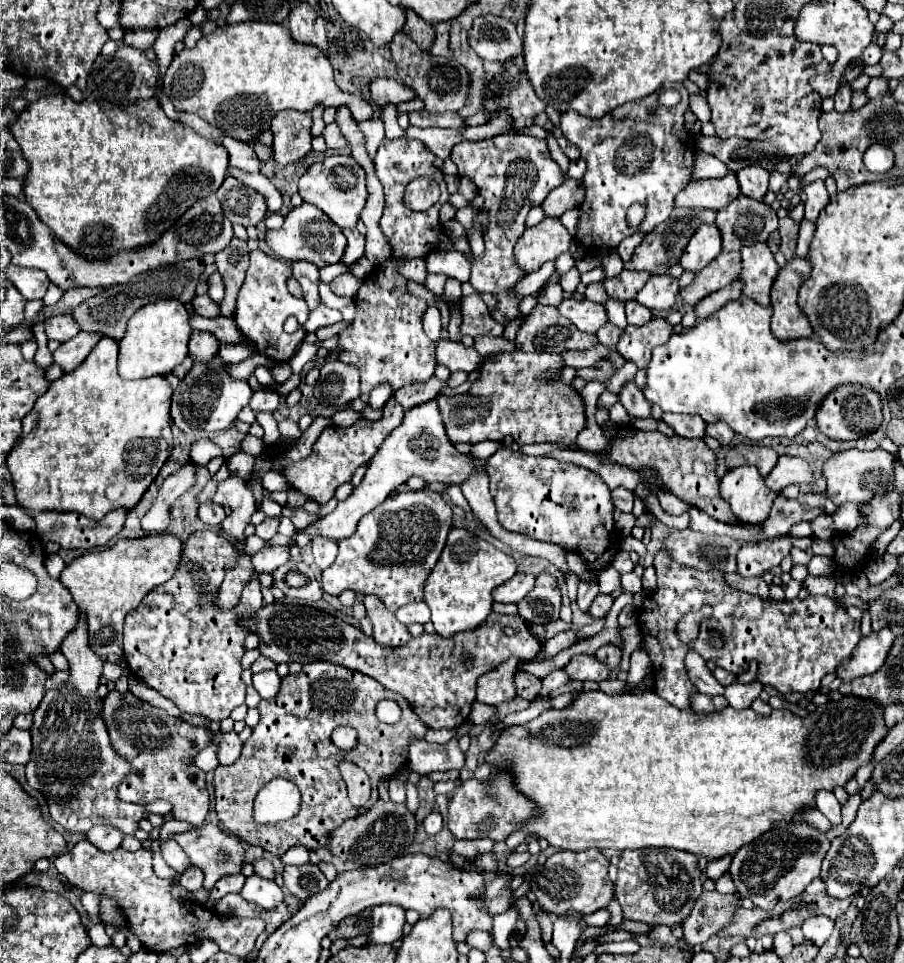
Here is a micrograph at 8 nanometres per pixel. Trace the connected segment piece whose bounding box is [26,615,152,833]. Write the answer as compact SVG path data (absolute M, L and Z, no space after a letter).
M80 615L78 627L62 641L62 653L70 663L70 677L60 685L58 689L46 691L44 699L40 701L34 723L32 723L32 755L26 765L26 779L28 785L38 789L50 807L50 815L54 821L58 821L64 829L74 833L86 833L94 825L112 825L118 827L122 833L134 833L140 819L150 819L152 815L146 815L142 805L136 803L124 803L116 797L116 789L124 775L130 771L130 763L116 755L116 751L110 747L110 737L106 731L106 725L102 721L102 699L98 695L100 675L104 661L94 655L88 647L88 627L84 615Z

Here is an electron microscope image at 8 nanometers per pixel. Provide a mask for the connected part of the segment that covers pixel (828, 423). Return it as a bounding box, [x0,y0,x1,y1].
[816,385,882,441]

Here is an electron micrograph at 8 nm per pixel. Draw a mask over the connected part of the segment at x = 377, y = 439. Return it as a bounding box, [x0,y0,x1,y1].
[284,397,404,503]

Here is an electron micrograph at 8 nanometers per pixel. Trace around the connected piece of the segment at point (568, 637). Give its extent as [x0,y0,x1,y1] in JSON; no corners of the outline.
[543,631,576,658]

